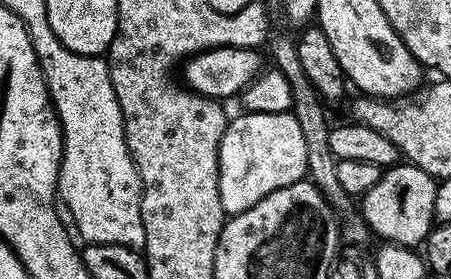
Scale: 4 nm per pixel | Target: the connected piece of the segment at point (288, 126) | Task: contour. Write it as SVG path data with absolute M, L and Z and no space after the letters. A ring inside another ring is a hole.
M249 111L233 118L220 141L220 200L225 216L240 215L270 193L301 182L308 173L306 137L288 111Z

